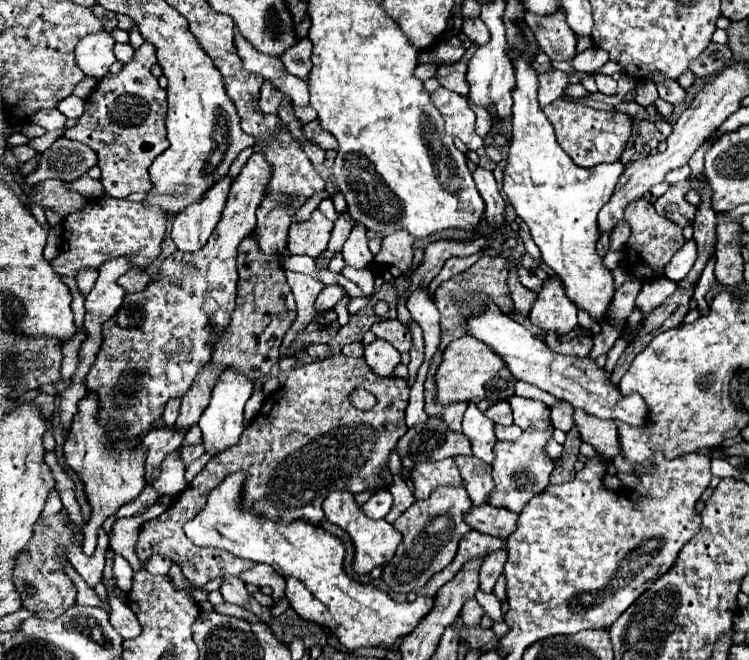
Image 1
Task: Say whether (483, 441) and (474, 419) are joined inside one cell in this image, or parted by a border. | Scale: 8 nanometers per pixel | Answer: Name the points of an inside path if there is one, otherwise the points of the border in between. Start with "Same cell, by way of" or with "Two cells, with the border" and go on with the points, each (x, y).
Same cell, by way of (475, 430)

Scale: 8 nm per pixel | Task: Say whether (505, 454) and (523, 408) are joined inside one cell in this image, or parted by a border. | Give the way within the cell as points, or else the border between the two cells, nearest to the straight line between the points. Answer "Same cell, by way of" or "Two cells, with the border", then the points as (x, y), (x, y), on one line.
Two cells, with the border (523, 430), (529, 428), (536, 428), (537, 430), (546, 430), (547, 426), (551, 424)

